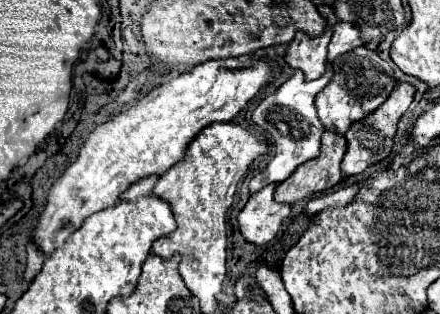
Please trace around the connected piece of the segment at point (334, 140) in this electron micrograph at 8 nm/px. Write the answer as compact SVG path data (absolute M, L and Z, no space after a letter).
M325 132L321 138L321 154L297 168L285 184L275 190L277 202L295 204L315 192L323 192L341 182L341 160L345 154L345 136L339 132Z

